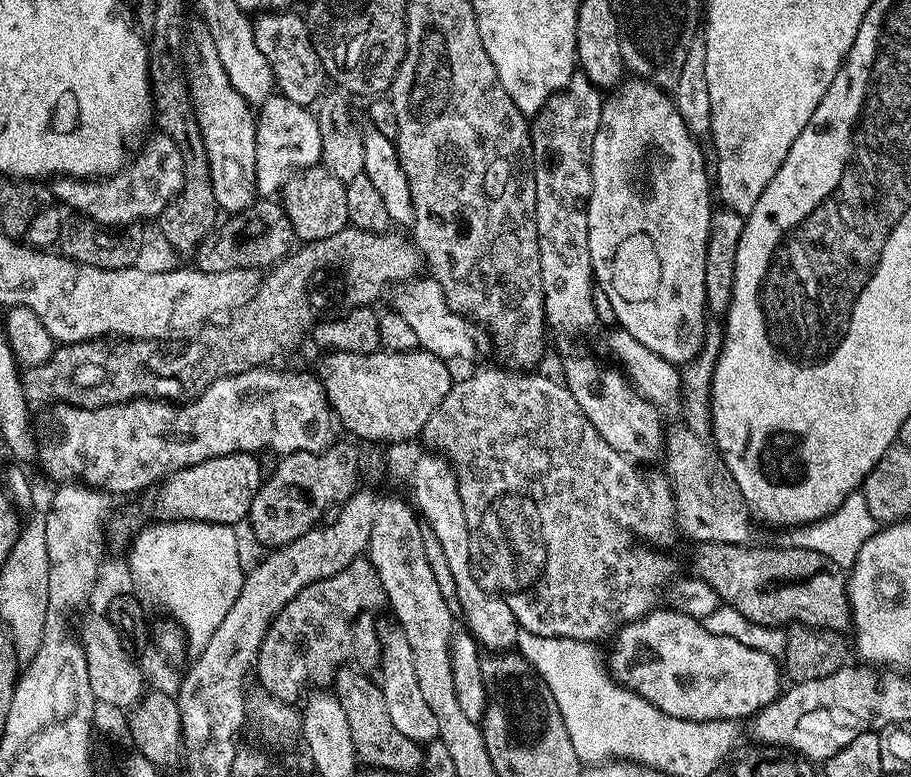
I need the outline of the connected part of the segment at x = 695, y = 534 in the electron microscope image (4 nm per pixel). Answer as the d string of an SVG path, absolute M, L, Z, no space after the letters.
M674 423L669 425L665 439L664 463L672 484L677 531L696 544L748 544L754 520L725 460L711 443L697 438L685 424Z

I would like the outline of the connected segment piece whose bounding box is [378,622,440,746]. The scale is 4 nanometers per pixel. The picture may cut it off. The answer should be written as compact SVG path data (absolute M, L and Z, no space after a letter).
M395 622L381 623L380 629L380 662L378 665L378 683L382 690L382 698L386 698L386 710L390 713L390 722L401 734L406 734L421 746L426 746L440 735L438 718L426 706L422 698L422 689L418 686L418 674L414 671L414 654L410 650L410 642L406 642L406 634Z

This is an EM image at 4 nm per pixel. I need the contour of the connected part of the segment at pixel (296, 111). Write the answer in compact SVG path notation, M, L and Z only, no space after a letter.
M273 94L259 105L256 126L256 190L261 197L275 197L292 173L302 168L315 168L321 163L322 133L318 130L315 115L307 107L288 101L281 94Z

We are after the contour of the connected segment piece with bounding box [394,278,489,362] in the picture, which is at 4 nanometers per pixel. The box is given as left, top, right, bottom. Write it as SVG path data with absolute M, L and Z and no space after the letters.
M413 278L401 283L395 289L397 292L394 304L395 312L402 314L406 323L415 330L420 348L449 362L472 360L475 356L482 355L488 348L489 340L485 329L448 305L448 299L438 281L431 278L420 279Z

